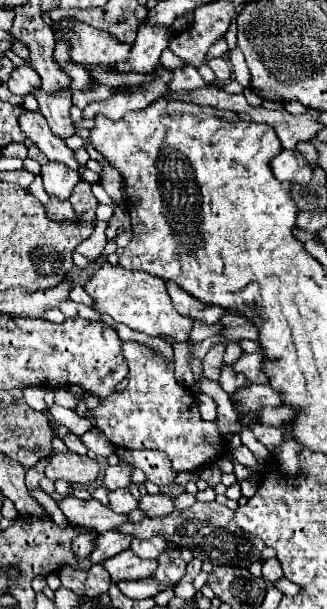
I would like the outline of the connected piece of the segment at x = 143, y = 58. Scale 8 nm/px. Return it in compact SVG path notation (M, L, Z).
M143 24L139 26L137 40L131 46L131 56L127 62L113 64L119 72L139 72L147 74L151 72L163 54L163 50L169 46L171 38L175 36L173 26L151 26Z

